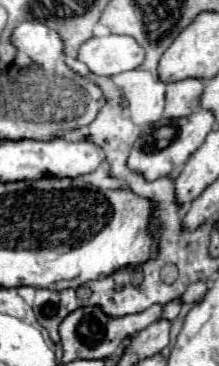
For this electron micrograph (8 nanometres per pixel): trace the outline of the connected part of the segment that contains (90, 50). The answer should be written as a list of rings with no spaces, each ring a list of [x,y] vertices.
[[[126,35],[92,37],[78,49],[78,61],[82,61],[94,75],[118,75],[136,69],[144,61],[142,47]]]

